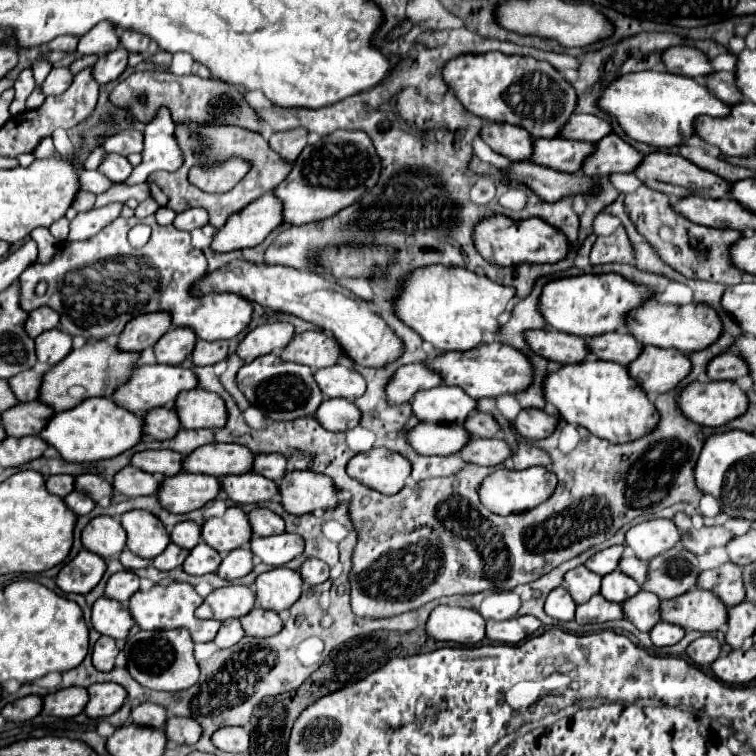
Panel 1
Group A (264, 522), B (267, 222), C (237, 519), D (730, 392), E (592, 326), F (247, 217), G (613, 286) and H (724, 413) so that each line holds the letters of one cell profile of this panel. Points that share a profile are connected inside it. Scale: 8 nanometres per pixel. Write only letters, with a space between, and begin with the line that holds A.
A
B F
C
D H
E G

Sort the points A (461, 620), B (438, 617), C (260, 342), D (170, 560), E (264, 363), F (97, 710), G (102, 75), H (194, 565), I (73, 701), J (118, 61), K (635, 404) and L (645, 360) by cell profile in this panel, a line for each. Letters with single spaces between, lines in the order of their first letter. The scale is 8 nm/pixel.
A B
C
D
E
F
G J
H
I
K
L

